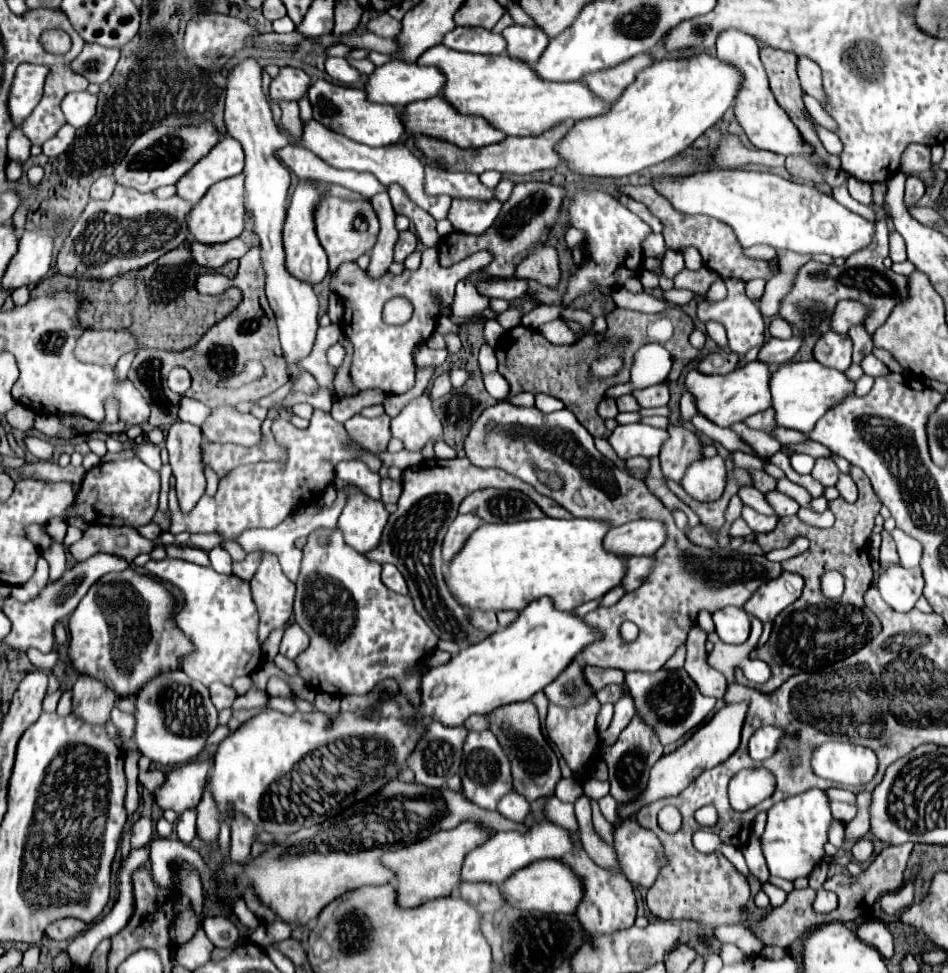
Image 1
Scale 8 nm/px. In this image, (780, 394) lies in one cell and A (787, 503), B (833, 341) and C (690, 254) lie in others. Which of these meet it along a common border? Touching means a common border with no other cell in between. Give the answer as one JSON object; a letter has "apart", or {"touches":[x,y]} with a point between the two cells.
{"A":"apart","B":{"touches":[828,365]},"C":"apart"}

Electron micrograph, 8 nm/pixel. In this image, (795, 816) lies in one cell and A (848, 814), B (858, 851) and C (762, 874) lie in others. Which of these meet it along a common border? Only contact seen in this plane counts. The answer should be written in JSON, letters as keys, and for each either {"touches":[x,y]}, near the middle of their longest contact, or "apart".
{"A":{"touches":[830,811]},"B":"apart","C":{"touches":[764,856]}}

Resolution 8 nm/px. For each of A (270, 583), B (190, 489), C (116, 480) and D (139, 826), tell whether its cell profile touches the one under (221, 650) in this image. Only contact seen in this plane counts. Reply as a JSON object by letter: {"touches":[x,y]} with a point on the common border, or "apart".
{"A":{"touches":[258,614]},"B":"apart","C":"apart","D":"apart"}

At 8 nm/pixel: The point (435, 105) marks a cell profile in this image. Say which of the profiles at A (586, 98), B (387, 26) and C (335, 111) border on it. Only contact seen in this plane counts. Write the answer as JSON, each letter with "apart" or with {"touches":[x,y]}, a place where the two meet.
{"A":{"touches":[475,114]},"B":"apart","C":{"touches":[403,121]}}

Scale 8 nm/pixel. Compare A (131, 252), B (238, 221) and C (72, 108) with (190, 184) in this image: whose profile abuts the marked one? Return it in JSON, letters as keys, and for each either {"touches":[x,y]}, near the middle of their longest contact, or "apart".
{"A":{"touches":[185,199]},"B":{"touches":[215,183]},"C":"apart"}

